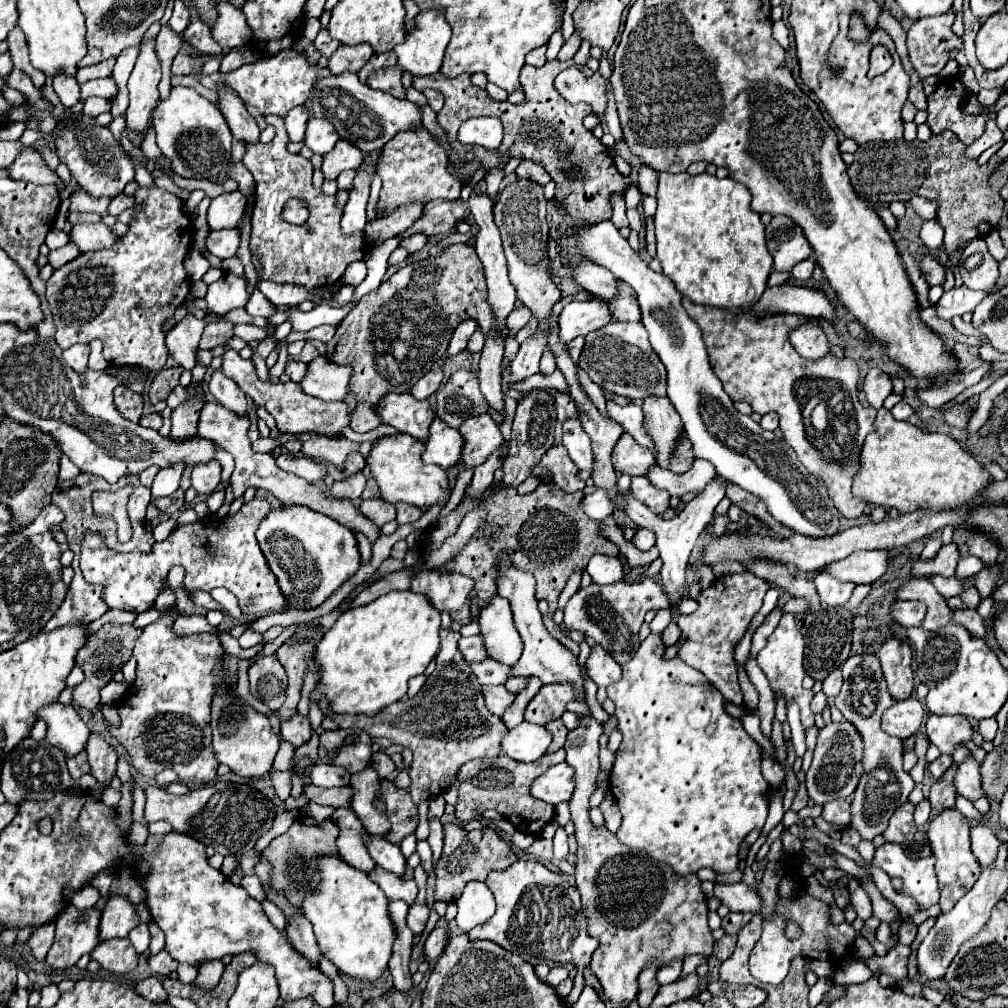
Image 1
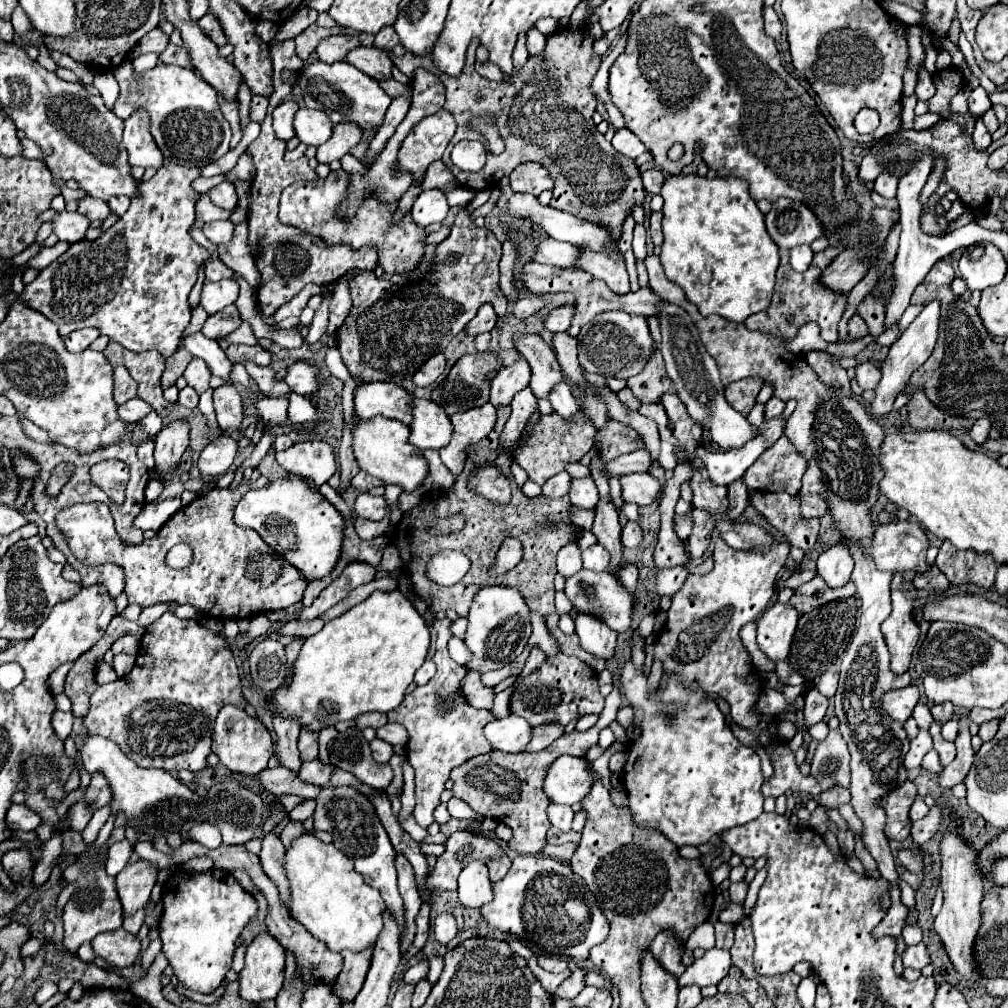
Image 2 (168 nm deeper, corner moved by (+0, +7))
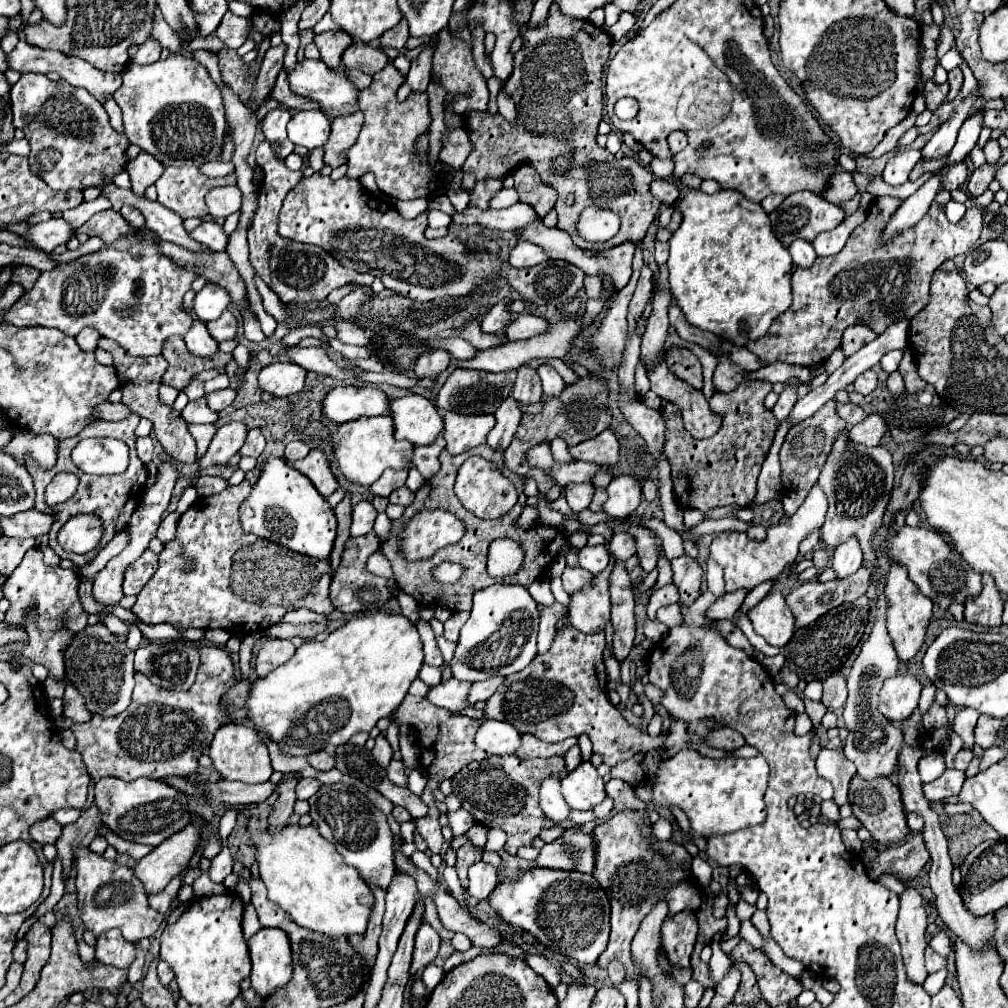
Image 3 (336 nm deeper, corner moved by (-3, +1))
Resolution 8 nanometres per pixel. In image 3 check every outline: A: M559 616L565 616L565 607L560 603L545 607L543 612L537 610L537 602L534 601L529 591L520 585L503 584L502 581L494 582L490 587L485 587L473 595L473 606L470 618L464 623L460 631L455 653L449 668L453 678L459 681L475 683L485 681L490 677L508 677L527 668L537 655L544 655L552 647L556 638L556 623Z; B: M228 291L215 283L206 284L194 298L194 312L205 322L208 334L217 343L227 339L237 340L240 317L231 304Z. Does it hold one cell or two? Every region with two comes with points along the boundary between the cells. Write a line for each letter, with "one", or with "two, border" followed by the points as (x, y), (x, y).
A: two, border (540, 613), (538, 615), (536, 635), (537, 653)
B: two, border (230, 308), (215, 319), (205, 322)

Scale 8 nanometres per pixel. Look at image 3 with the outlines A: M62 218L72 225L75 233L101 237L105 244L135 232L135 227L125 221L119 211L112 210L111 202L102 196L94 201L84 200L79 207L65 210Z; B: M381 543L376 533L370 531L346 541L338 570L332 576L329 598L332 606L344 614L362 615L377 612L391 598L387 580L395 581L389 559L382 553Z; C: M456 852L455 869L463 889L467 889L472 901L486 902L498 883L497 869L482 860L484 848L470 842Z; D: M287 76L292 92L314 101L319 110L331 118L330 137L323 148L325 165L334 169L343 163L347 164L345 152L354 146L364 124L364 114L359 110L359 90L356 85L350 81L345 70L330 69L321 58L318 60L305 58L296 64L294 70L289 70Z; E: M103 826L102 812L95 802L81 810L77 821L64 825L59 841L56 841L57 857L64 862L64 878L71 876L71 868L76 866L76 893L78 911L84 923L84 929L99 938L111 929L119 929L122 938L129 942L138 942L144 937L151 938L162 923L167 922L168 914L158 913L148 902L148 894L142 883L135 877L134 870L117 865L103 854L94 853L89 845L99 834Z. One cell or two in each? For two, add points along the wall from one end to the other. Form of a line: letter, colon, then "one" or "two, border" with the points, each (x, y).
A: two, border (110, 208), (96, 212), (75, 230)
B: two, border (380, 547), (365, 561), (365, 566), (373, 574), (382, 576), (386, 580)
C: two, border (480, 861), (474, 862), (466, 871), (467, 888)
D: two, border (358, 110), (349, 114), (335, 116), (331, 120)
E: two, border (88, 847), (79, 845), (72, 850), (73, 864)

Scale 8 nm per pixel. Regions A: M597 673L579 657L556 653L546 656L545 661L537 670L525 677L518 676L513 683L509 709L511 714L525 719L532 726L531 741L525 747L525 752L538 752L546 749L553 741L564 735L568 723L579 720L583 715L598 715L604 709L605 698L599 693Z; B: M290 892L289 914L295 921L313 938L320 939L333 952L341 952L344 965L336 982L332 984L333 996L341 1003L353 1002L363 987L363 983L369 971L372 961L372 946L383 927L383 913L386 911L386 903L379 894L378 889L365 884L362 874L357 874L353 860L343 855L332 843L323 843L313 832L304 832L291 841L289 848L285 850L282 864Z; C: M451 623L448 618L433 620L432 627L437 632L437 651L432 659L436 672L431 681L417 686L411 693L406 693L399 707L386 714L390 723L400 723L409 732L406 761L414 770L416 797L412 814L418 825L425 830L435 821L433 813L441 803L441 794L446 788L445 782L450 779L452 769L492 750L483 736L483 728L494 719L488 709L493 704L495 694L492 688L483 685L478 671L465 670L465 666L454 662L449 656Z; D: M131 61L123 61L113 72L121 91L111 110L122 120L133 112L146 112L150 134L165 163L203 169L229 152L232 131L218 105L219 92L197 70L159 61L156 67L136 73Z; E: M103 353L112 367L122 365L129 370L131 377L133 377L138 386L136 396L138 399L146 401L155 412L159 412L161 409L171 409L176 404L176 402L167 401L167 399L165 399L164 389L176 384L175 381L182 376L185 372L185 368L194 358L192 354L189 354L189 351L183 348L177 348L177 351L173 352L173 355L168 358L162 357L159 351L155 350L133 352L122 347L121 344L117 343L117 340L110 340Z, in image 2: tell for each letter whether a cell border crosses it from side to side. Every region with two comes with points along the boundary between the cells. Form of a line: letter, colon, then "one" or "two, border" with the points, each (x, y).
A: two, border (532, 727), (548, 722), (556, 722), (563, 728)
B: two, border (371, 947), (368, 946), (362, 950), (343, 949), (340, 951)
C: two, border (468, 671), (460, 680), (457, 689), (471, 706), (487, 710)
D: one
E: two, border (166, 358), (164, 370), (160, 377), (160, 386), (163, 390)

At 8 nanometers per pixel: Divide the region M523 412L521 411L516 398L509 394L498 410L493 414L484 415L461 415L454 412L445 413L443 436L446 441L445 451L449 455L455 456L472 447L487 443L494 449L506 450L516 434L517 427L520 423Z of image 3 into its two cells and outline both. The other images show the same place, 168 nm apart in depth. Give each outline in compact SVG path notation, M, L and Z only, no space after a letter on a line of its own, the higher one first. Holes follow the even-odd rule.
M509 394L493 414L496 422L487 435L487 445L494 449L506 450L516 434L523 412L516 398Z
M449 412L443 418L445 451L452 456L487 443L487 435L496 422L494 414L461 415Z

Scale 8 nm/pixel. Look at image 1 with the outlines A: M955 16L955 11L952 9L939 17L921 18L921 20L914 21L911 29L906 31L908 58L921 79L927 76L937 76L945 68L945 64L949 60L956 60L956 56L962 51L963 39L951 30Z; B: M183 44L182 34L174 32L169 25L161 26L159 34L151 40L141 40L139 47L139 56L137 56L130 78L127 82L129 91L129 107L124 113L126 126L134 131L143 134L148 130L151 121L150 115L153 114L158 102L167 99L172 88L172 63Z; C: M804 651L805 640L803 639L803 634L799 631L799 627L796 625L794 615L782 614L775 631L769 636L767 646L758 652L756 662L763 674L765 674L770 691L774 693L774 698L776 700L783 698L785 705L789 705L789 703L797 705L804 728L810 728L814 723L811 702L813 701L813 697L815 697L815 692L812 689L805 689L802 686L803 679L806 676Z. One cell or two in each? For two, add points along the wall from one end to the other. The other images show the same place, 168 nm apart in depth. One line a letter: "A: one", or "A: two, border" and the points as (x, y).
A: one
B: two, border (156, 38), (155, 51), (161, 68), (161, 77), (157, 85), (160, 99)
C: one

